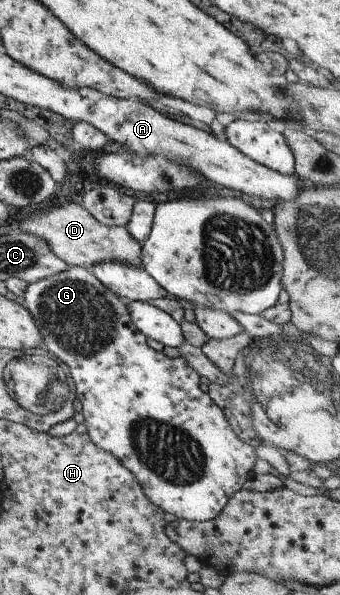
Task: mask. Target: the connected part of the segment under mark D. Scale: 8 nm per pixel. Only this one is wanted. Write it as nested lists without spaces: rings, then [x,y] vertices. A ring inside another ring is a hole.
[[[62,200],[55,207],[50,207],[48,211],[38,212],[36,216],[28,214],[19,223],[20,231],[33,233],[42,238],[50,246],[61,261],[67,265],[88,267],[102,263],[102,261],[120,261],[124,265],[140,266],[140,247],[139,243],[127,232],[125,227],[108,227],[96,221],[82,205],[73,202],[66,203]]]

